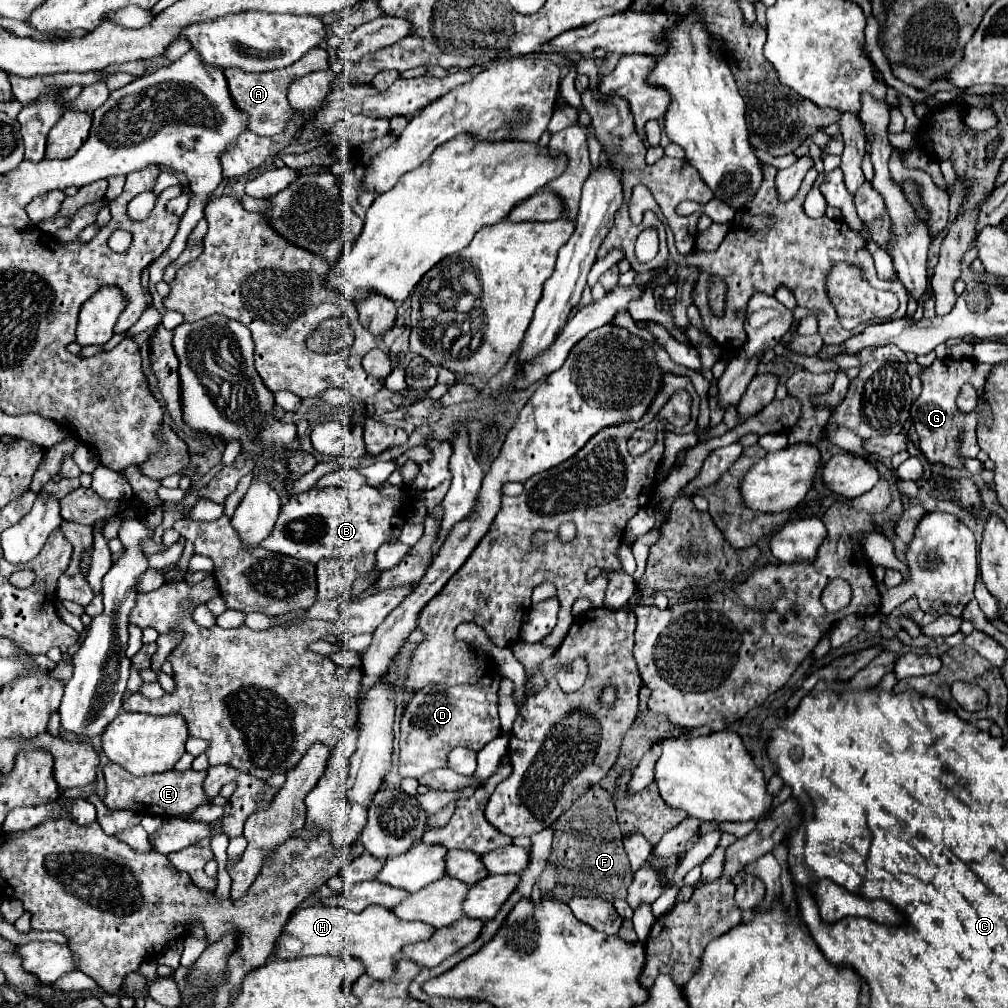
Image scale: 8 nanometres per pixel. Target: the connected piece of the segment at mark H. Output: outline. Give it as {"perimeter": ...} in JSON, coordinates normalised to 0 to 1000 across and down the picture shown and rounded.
{"perimeter":[[[297,900],[287,914],[281,918],[275,930],[273,949],[297,951],[307,947],[328,947],[328,949],[352,949],[360,955],[362,967],[370,971],[388,969],[392,951],[398,947],[398,939],[414,936],[430,928],[430,920],[422,916],[400,916],[392,912],[382,900],[364,900],[364,904],[350,906],[340,900]]]}

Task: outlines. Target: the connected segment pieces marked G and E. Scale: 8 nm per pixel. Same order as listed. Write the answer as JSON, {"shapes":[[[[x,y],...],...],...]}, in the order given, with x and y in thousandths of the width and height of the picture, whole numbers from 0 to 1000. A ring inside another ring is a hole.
{"shapes":[[[[938,354],[934,358],[932,356],[926,358],[926,362],[922,362],[920,366],[914,368],[916,390],[910,398],[910,402],[904,406],[904,414],[906,414],[910,434],[912,434],[912,445],[922,459],[955,463],[951,449],[955,453],[969,453],[971,441],[969,441],[969,436],[967,436],[967,424],[969,424],[971,410],[969,408],[965,408],[961,412],[951,410],[949,402],[947,402],[947,396],[949,396],[955,380],[963,380],[973,390],[973,384],[979,378],[979,368],[981,366],[983,366],[983,362],[969,360],[967,356],[945,358],[945,356]]],[[[106,757],[102,761],[102,769],[106,775],[106,789],[102,795],[110,803],[130,803],[130,805],[138,805],[140,809],[150,807],[150,809],[166,811],[166,809],[184,809],[201,799],[201,773],[205,769],[203,765],[170,763],[166,767],[134,771],[128,765],[124,765],[120,759]]]]}

